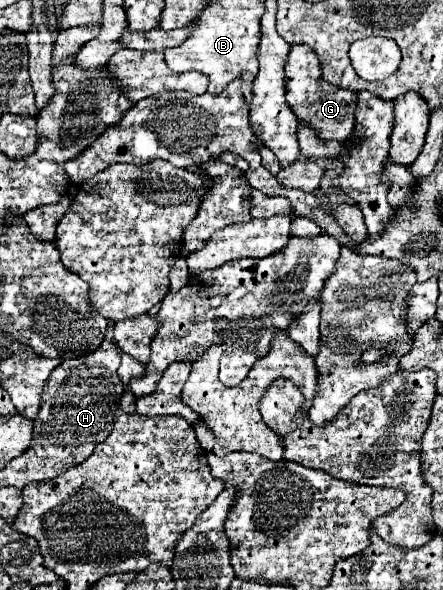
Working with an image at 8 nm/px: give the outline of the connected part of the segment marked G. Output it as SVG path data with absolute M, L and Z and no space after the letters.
M305 44L291 46L287 64L285 64L285 84L287 84L287 104L301 122L311 124L323 140L347 140L353 130L355 114L355 92L341 90L321 78L321 64L317 54Z

